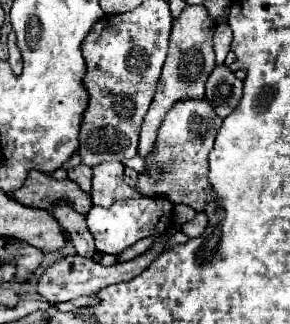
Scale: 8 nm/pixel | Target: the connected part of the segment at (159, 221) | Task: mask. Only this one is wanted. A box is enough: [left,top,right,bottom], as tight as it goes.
[86,198,174,256]

